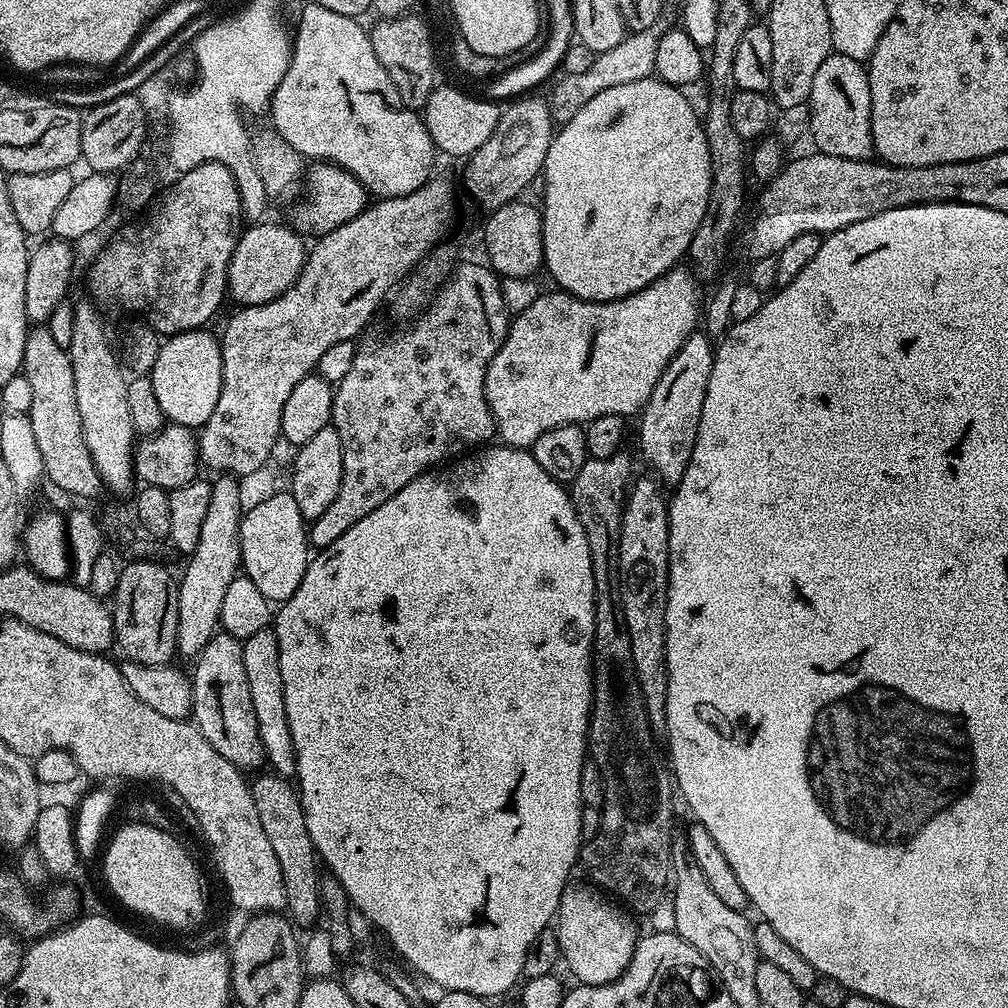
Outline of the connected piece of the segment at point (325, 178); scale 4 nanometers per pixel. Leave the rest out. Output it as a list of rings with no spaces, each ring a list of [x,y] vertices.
[[[316,162],[307,169],[302,181],[302,195],[295,201],[296,209],[292,212],[290,224],[301,237],[319,238],[330,230],[338,230],[338,226],[350,222],[350,218],[358,218],[358,214],[362,214],[369,203],[368,189],[346,169],[336,164]]]

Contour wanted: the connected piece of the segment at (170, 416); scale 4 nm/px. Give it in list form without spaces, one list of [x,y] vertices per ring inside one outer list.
[[[208,330],[169,335],[161,343],[158,362],[154,362],[150,375],[165,421],[199,430],[210,414],[214,414],[214,406],[218,406],[218,394],[222,390],[220,340],[212,337]]]

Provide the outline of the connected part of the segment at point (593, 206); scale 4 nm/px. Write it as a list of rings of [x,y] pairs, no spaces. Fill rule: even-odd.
[[[649,78],[638,82],[626,82],[626,86],[610,86],[602,94],[594,94],[570,122],[559,125],[553,135],[552,145],[544,159],[542,181],[544,180],[544,208],[542,207],[542,242],[544,243],[543,267],[548,268],[557,289],[569,292],[583,300],[617,300],[634,294],[659,276],[664,276],[671,268],[677,267],[685,259],[690,242],[706,214],[712,185],[712,163],[710,146],[706,142],[702,116],[692,109],[692,104],[683,96],[681,89],[659,78]]]

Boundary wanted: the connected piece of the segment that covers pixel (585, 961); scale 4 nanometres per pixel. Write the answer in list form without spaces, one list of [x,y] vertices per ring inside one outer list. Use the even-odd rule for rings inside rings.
[[[575,884],[565,888],[554,921],[563,967],[568,967],[581,984],[609,984],[623,974],[630,966],[630,958],[634,958],[636,924],[623,907],[615,908],[603,891]]]

